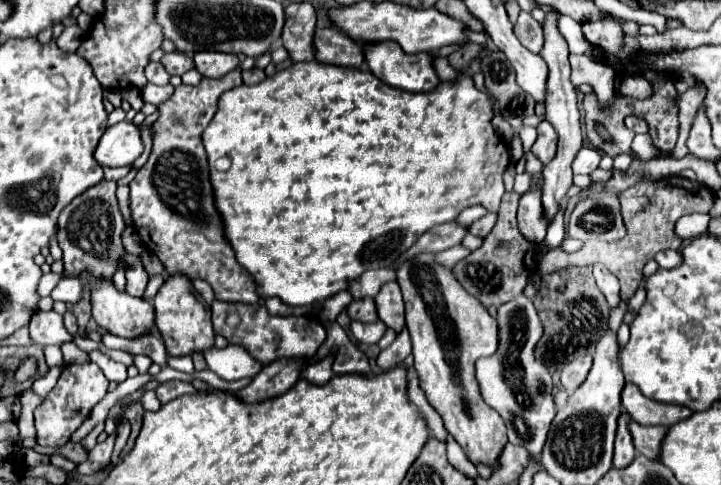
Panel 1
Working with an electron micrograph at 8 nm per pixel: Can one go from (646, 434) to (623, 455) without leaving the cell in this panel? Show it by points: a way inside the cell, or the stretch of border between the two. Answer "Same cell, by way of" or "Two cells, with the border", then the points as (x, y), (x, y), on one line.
Two cells, with the border (631, 421), (631, 423), (629, 424), (629, 428), (633, 437), (634, 447), (636, 448), (637, 454)

